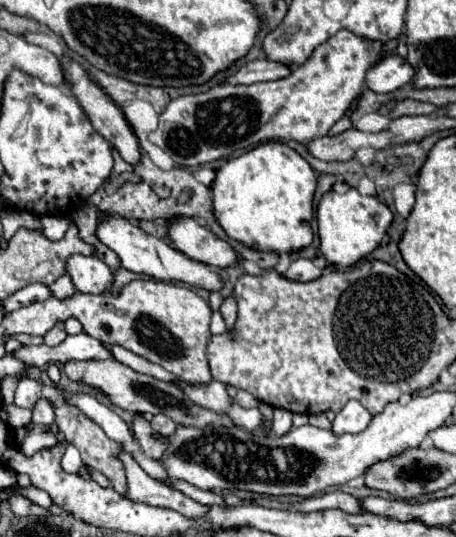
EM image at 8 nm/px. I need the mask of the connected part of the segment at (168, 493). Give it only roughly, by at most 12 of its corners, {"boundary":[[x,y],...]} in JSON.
{"boundary":[[128,457],[126,499],[200,517],[206,505],[148,477]]}

